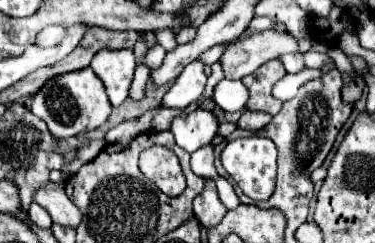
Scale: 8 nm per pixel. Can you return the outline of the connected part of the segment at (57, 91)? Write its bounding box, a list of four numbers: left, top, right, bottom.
[32,67,112,137]

